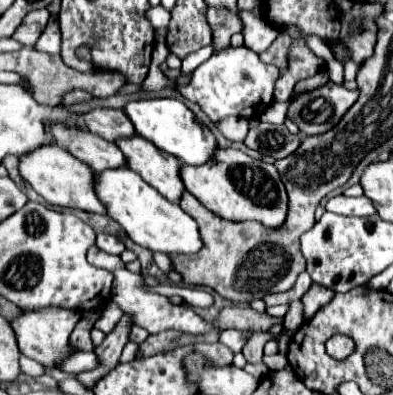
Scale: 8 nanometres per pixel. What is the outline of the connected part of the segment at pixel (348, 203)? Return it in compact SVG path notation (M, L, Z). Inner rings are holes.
M343 193L331 197L325 203L325 209L331 213L337 213L337 215L357 215L357 217L367 217L367 215L375 213L373 201L369 197L365 197L365 195L363 197L347 197Z

